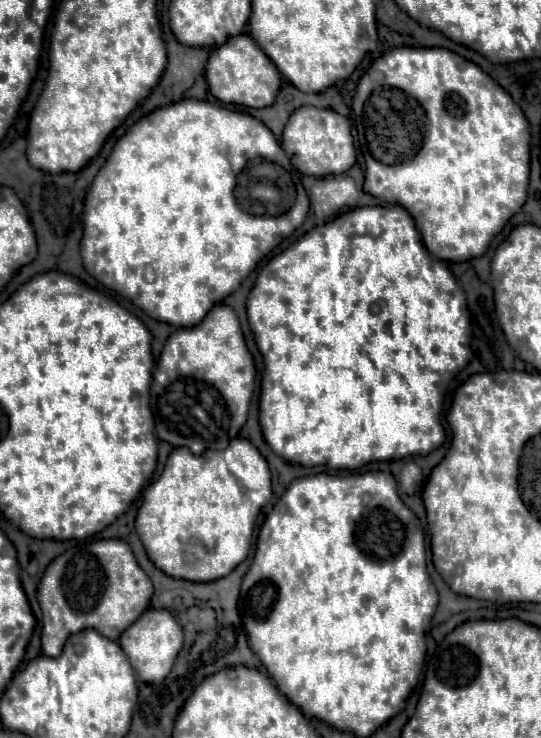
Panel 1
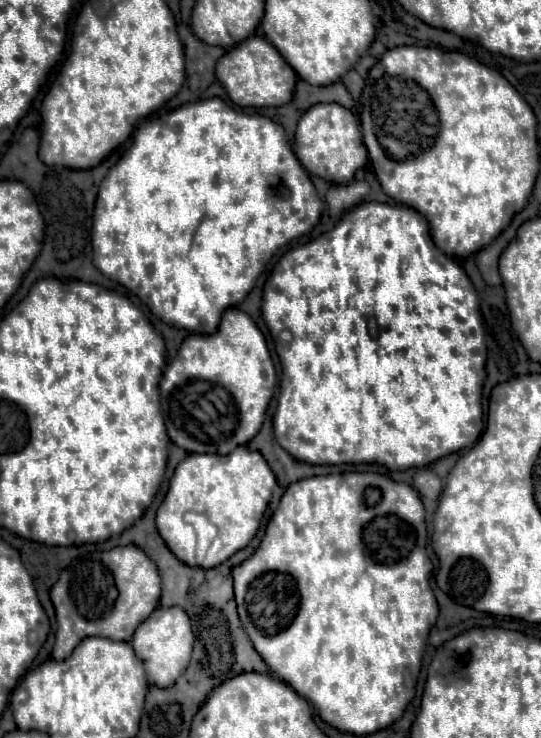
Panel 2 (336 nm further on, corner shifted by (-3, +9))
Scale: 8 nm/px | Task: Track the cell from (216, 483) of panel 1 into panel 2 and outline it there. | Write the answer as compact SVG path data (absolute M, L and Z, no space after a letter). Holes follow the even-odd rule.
M237 447L229 455L191 453L177 465L167 497L157 511L159 535L165 539L173 555L185 565L205 569L217 567L233 553L247 547L247 543L255 537L273 487L275 475L257 451ZM183 515L191 525L183 521Z

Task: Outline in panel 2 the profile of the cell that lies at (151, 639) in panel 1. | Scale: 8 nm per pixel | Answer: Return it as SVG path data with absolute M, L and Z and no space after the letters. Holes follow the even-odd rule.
M159 607L157 611L153 611L153 615L149 615L149 619L145 619L137 627L131 639L135 655L145 665L149 683L157 687L171 687L177 681L177 677L185 671L185 667L191 661L193 643L195 643L195 635L191 629L191 621L181 607Z

